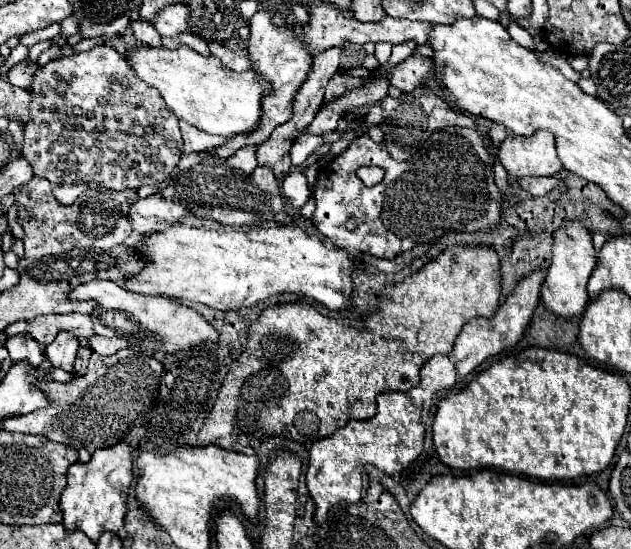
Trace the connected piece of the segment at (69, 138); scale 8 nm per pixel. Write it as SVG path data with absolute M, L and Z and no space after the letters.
M101 44L89 52L39 66L29 90L29 122L25 126L21 152L31 164L35 176L51 182L55 198L65 206L73 204L85 190L137 190L141 186L157 186L171 174L183 154L177 116L165 106L155 88L137 80L127 58L111 46Z

